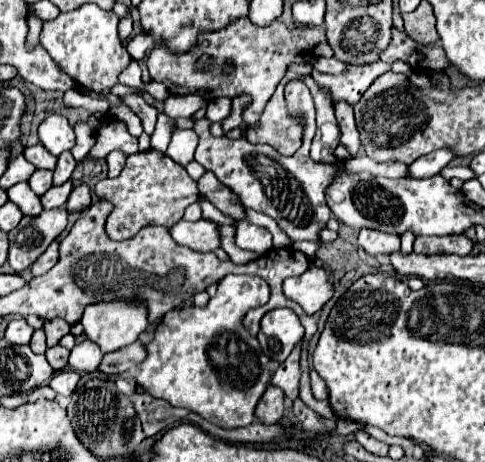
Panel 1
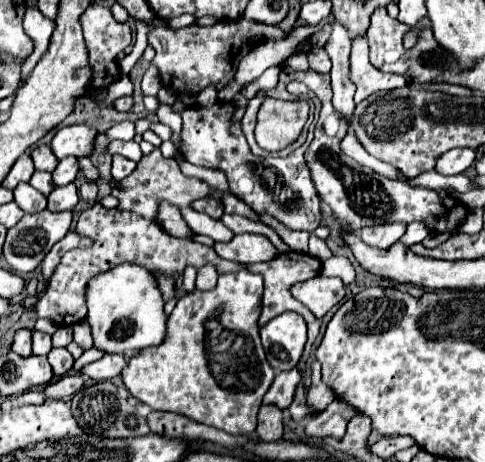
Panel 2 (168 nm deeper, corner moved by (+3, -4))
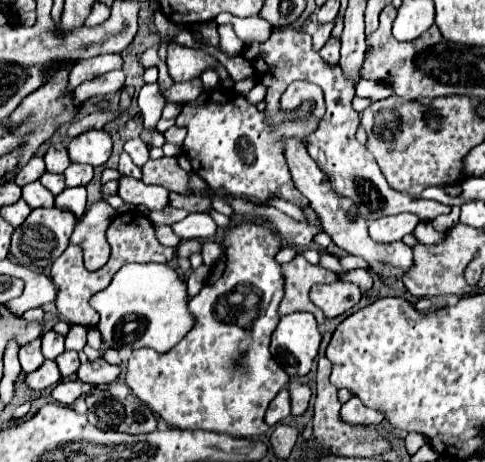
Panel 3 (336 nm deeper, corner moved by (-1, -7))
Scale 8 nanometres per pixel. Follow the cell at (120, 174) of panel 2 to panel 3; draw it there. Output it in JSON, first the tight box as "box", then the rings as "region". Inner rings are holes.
{"box":[118,152,142,178],"region":[[[122,152],[120,154],[120,164],[118,164],[118,172],[120,174],[126,174],[126,176],[132,176],[132,178],[140,178],[142,176],[142,172],[140,172],[140,168],[130,160],[130,156],[126,154],[126,152]]]}

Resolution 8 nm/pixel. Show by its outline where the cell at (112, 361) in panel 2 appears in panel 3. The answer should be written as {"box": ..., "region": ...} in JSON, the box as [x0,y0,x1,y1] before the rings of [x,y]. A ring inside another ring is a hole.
{"box":[78,360,120,384],"region":[[[94,360],[78,368],[78,378],[88,384],[110,384],[118,378],[118,374],[120,374],[118,366],[102,362],[102,360]]]}

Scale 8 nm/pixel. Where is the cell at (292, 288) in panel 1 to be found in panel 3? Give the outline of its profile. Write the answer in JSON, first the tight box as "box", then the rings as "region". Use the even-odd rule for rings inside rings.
{"box":[310,282,360,318],"region":[[[332,282],[332,284],[318,284],[312,286],[310,300],[324,312],[326,318],[336,318],[350,310],[360,300],[360,288],[348,282]]]}

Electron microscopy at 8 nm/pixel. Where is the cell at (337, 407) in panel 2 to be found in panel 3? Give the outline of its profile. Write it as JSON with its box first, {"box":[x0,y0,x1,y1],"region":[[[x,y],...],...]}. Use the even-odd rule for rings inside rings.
{"box":[340,396,384,426],"region":[[[352,396],[346,404],[342,404],[340,420],[348,422],[348,424],[356,424],[356,426],[378,426],[384,420],[384,416],[378,410],[366,408],[360,402],[360,398]]]}

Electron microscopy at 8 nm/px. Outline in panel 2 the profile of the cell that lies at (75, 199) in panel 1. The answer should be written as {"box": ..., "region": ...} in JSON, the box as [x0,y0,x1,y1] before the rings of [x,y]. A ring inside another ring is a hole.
{"box":[80,181,98,203],"region":[[[88,181],[80,187],[80,197],[84,197],[88,203],[96,203],[96,197],[98,197],[98,185]]]}

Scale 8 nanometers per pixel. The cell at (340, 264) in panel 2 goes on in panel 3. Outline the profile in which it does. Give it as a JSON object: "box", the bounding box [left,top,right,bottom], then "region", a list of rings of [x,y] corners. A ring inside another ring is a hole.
{"box":[338,270,372,292],"region":[[[350,270],[338,276],[344,282],[354,282],[362,292],[366,292],[372,286],[372,276],[366,270]]]}

